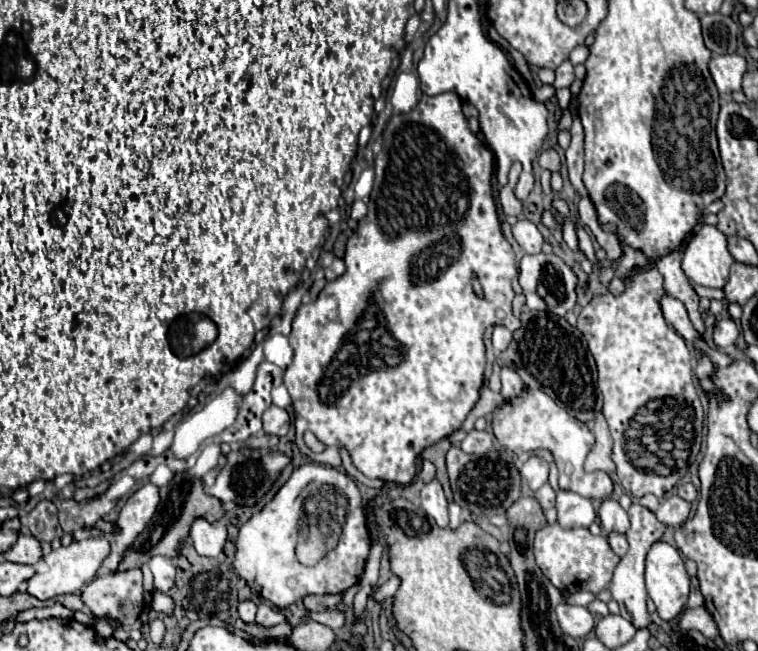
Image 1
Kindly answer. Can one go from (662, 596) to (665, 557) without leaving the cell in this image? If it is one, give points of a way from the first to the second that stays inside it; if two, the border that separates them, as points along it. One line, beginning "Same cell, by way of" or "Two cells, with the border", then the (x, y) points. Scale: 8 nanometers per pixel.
Same cell, by way of (662, 577)

